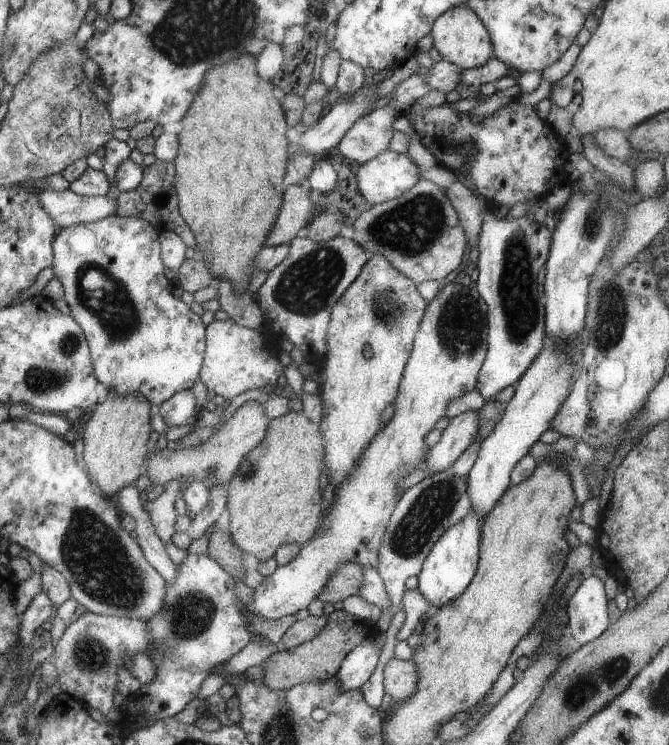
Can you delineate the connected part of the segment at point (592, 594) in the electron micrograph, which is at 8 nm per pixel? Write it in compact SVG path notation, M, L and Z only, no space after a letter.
M586 573L566 604L568 622L563 626L562 656L596 639L608 628L607 602L603 582Z

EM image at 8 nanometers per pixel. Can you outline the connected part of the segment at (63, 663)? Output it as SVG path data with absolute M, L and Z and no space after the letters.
M91 611L81 613L65 627L50 658L57 671L59 692L72 695L89 708L99 710L106 721L113 728L117 728L117 724L123 718L117 714L117 709L111 704L111 696L117 684L117 668L123 667L123 656L142 652L147 655L153 643L154 640L149 634L145 620L103 616Z

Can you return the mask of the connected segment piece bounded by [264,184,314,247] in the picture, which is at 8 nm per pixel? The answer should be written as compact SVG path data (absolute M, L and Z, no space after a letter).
M297 184L286 186L284 204L280 206L275 225L264 242L265 246L272 247L291 241L297 230L310 222L313 205L307 198L307 189Z

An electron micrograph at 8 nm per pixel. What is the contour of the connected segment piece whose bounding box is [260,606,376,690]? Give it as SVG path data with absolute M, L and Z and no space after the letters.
M339 606L332 611L325 626L308 641L291 647L289 651L276 651L261 662L265 676L261 679L270 690L287 690L299 683L317 683L330 679L338 671L340 662L360 644L375 636L376 631L367 620L344 611Z

